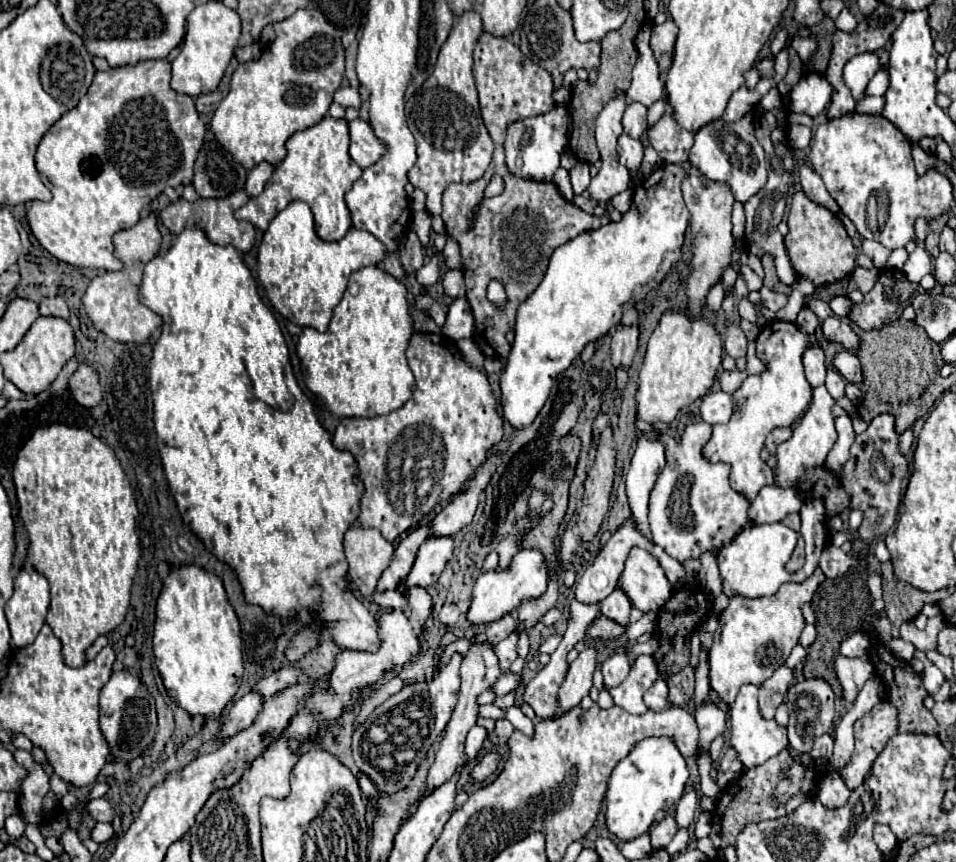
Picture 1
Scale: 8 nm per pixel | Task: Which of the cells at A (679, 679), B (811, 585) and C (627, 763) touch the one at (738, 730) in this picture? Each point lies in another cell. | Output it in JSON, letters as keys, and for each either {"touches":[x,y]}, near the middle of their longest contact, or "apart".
{"A":"apart","B":{"touches":[740,688]},"C":"apart"}

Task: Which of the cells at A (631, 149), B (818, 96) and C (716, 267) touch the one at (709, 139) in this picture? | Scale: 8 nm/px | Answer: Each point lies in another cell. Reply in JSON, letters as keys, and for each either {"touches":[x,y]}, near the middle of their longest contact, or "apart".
{"A":"apart","B":"apart","C":{"touches":[713,180]}}

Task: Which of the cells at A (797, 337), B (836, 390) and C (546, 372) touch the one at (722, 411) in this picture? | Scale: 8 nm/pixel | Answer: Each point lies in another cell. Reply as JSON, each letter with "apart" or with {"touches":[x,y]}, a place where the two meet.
{"A":{"touches":[730,416]},"B":"apart","C":"apart"}

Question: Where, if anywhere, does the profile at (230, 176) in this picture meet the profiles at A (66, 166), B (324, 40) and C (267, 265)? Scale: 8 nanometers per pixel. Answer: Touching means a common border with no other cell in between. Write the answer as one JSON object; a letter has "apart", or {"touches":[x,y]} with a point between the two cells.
{"A":{"touches":[195,159]},"B":{"touches":[229,152]},"C":"apart"}

